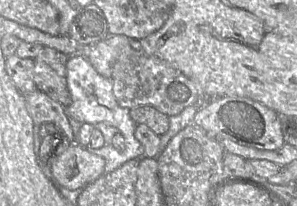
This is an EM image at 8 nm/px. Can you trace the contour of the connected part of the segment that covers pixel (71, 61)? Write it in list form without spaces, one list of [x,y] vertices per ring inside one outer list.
[[[81,56],[68,57],[66,63],[66,82],[71,95],[71,104],[68,105],[66,115],[80,123],[89,123],[95,125],[100,122],[108,123],[116,127],[124,137],[125,150],[120,152],[113,146],[105,144],[101,148],[91,148],[89,145],[85,148],[91,153],[102,157],[105,160],[104,173],[110,173],[125,162],[131,159],[137,159],[144,156],[144,146],[136,139],[134,135],[137,124],[130,116],[130,109],[121,107],[113,94],[113,83],[111,78],[105,78],[100,75],[91,63]]]

